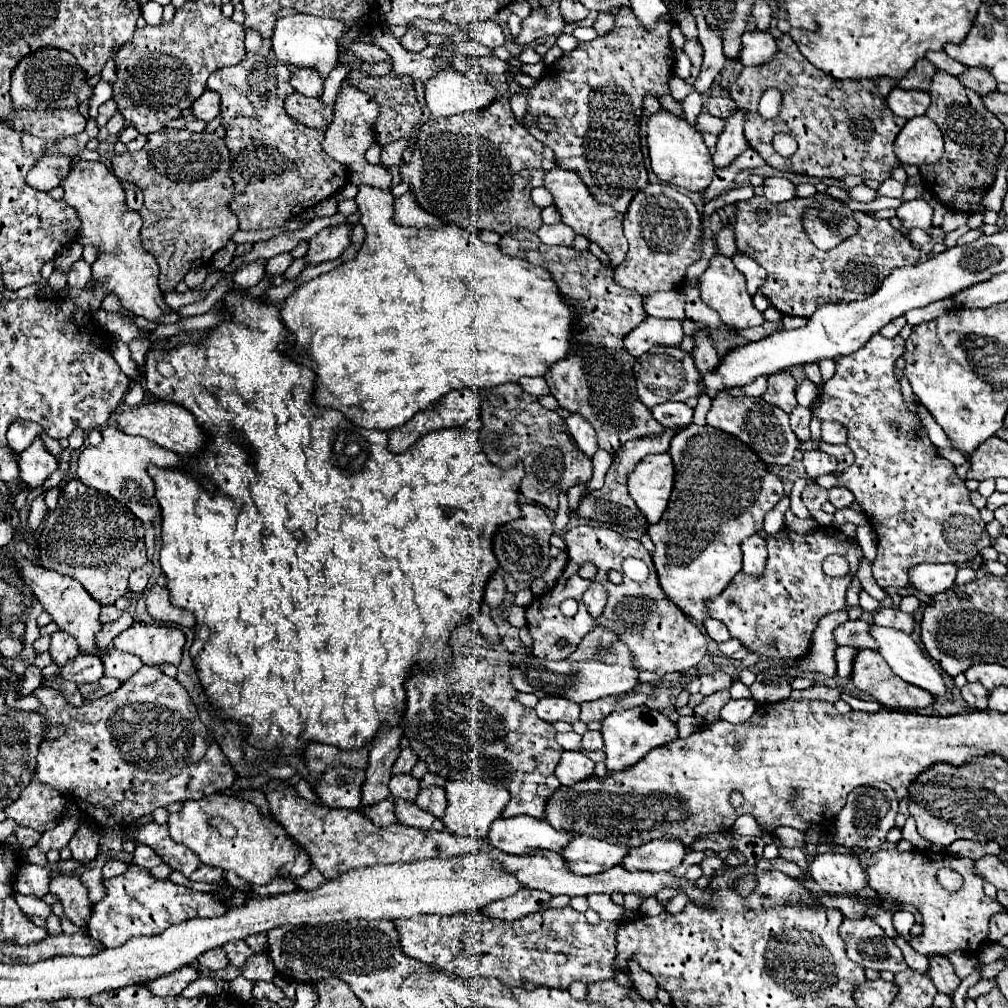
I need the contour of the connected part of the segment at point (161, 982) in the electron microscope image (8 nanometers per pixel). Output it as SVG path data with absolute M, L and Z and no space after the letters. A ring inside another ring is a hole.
M186 965L170 975L164 975L152 983L146 983L150 987L150 991L154 995L160 995L160 997L168 997L168 995L180 995L192 981L196 981L200 977L200 971L192 965Z

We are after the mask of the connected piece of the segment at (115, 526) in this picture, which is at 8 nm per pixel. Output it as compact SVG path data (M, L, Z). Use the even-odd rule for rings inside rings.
M76 479L68 481L62 487L56 509L50 511L46 517L46 533L48 535L40 535L40 565L80 581L82 587L100 605L114 605L114 601L128 589L128 575L148 561L144 547L144 523L114 497L88 489L84 483Z

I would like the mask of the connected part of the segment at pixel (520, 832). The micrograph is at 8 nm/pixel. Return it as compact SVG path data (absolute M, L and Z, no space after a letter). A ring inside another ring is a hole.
M520 815L510 819L496 819L492 823L488 843L512 855L528 855L538 849L562 853L562 847L566 847L572 837L574 835L554 831L554 827L544 823L542 819Z

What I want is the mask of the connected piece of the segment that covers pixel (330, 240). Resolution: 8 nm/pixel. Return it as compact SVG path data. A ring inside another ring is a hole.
M338 225L338 227L322 229L318 235L308 239L308 251L304 255L306 267L340 257L350 245L350 231L352 225Z

